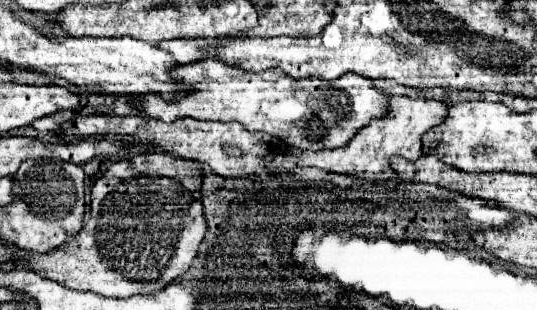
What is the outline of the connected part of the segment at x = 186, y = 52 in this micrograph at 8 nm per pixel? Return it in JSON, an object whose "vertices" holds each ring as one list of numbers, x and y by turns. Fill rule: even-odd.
{"vertices":[[163,40,159,42,159,48,171,52,171,56,175,56,175,64,189,64,191,60,203,58,203,52,199,52,199,46,191,44,191,40]]}

